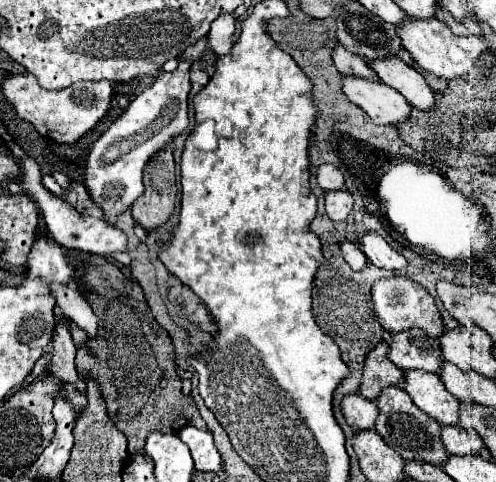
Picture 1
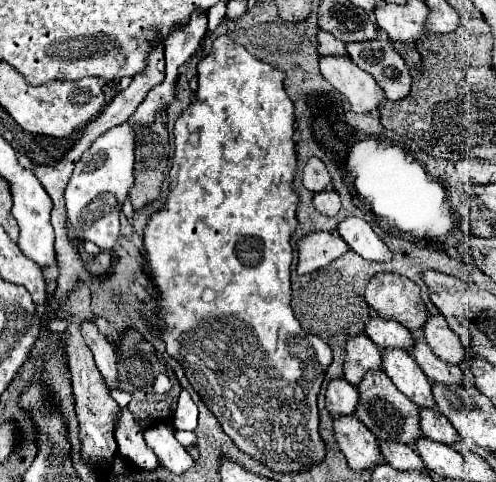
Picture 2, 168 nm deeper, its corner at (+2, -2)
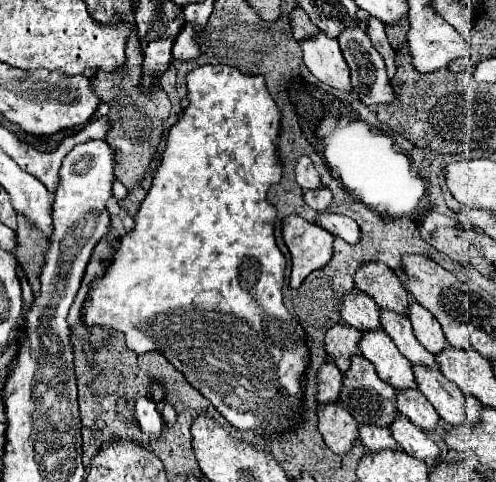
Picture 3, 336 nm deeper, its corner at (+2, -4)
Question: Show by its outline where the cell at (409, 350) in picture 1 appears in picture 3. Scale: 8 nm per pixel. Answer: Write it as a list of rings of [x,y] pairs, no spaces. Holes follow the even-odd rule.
[[[353,290],[351,294],[345,294],[345,304],[341,312],[343,320],[357,328],[359,332],[371,332],[371,330],[381,330],[379,322],[379,306],[375,304],[373,298],[369,298],[361,290]]]

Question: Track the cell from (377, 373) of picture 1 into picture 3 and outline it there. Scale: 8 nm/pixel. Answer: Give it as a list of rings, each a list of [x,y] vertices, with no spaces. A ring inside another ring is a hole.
[[[347,324],[333,326],[325,338],[325,350],[327,350],[329,360],[341,372],[347,372],[351,366],[351,358],[361,354],[359,342],[361,342],[361,332],[357,328],[347,326]]]

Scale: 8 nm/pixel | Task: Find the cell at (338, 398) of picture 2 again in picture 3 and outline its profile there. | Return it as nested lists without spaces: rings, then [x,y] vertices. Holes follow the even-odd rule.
[[[327,362],[319,370],[319,394],[317,394],[317,400],[321,404],[337,402],[339,394],[341,394],[341,388],[343,388],[343,374],[337,370],[337,366],[333,366],[333,362]]]

